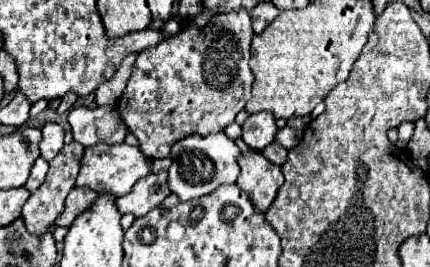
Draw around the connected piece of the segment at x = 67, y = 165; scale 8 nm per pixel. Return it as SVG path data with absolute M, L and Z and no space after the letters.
M70 142L66 144L58 156L50 162L50 170L48 170L48 176L46 176L46 182L34 192L30 194L30 198L26 200L24 208L22 208L22 220L26 224L26 228L32 232L32 234L46 234L46 232L52 232L54 226L56 226L56 218L62 214L64 210L64 200L68 196L68 192L74 188L74 182L76 182L76 176L78 176L78 170L80 170L80 158L82 158L82 152L84 152L84 146L78 144L78 142Z

